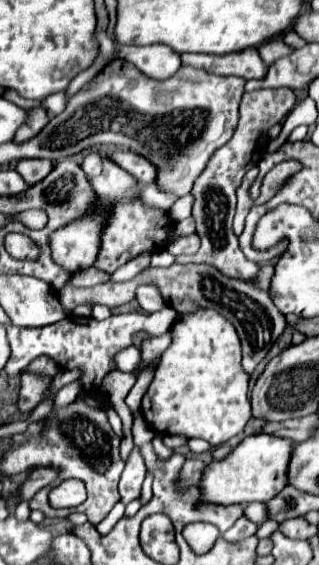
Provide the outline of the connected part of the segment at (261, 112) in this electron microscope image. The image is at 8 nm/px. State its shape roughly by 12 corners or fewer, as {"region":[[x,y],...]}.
{"region":[[243,94],[233,138],[193,186],[195,256],[229,278],[255,280],[231,228],[235,190],[263,158],[269,128],[297,96]]}

